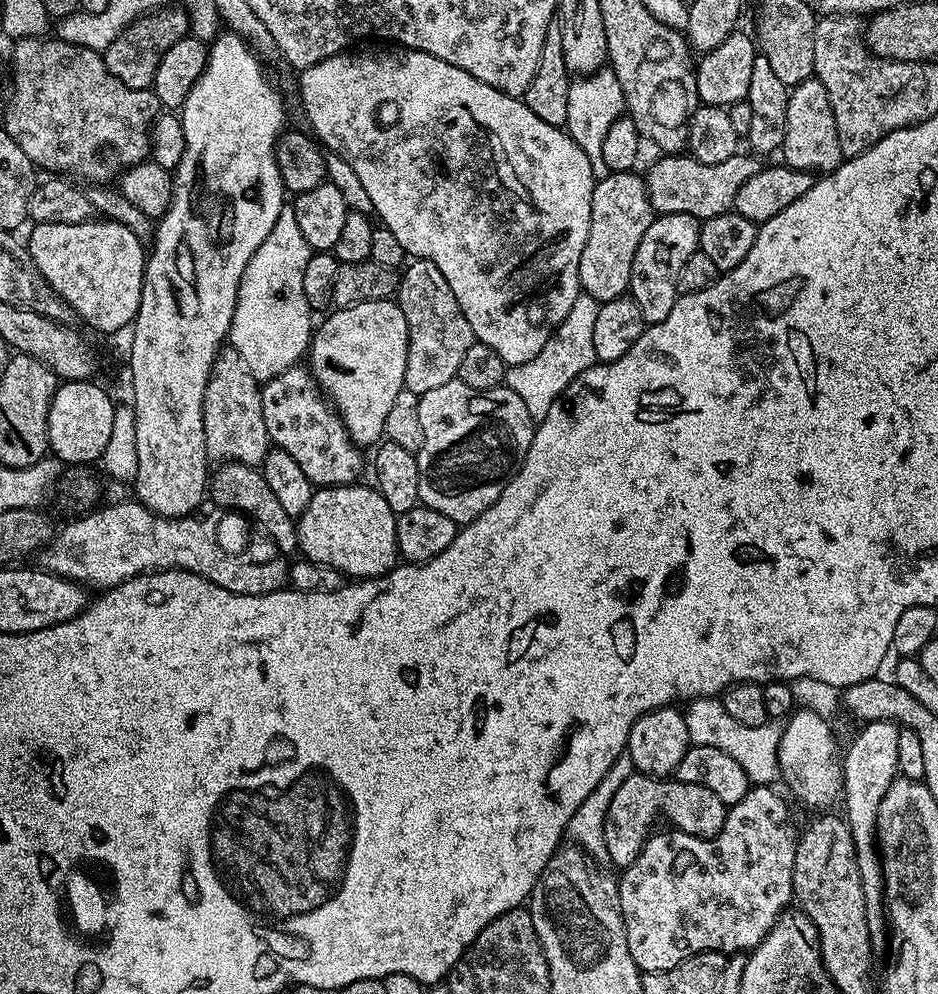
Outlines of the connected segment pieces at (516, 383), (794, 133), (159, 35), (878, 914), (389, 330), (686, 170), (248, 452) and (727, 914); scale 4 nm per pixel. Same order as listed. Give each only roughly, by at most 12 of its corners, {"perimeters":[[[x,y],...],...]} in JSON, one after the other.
{"perimeters":[[[583,294],[504,384],[534,422],[594,363],[601,301]],[[788,93],[783,163],[827,174],[845,159],[830,94]],[[183,7],[140,16],[102,55],[131,88],[151,88],[162,54],[189,35]],[[869,720],[842,756],[843,815],[856,847],[873,949],[885,947],[876,823],[898,778],[891,720]],[[395,299],[329,311],[306,364],[354,443],[404,389]],[[662,154],[643,173],[653,213],[703,222],[733,211],[761,161],[706,166]],[[225,347],[204,395],[216,462],[263,465],[270,451],[257,380]],[[749,787],[714,837],[649,835],[620,909],[641,973],[747,954],[798,828]]]}

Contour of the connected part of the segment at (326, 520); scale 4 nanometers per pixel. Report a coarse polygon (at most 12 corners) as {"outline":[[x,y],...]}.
{"outline":[[375,486],[316,488],[296,520],[303,559],[345,577],[398,563]]}

